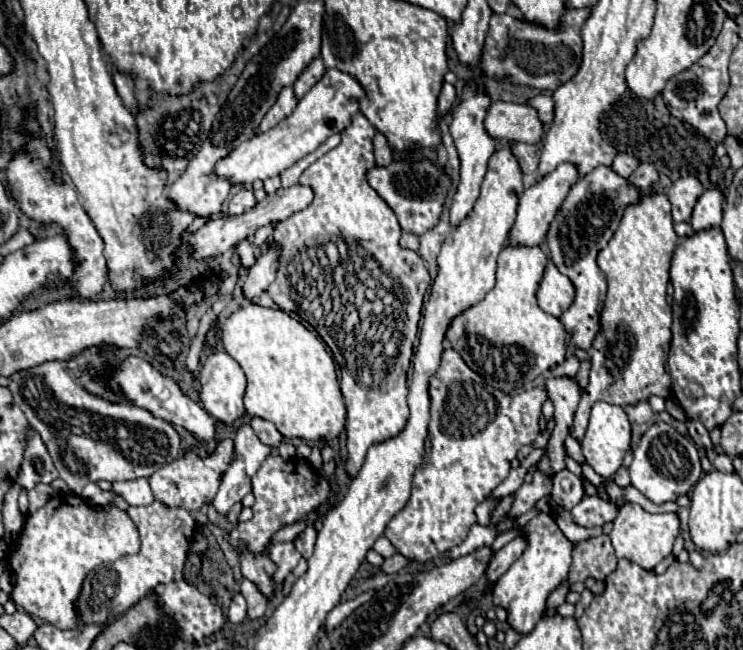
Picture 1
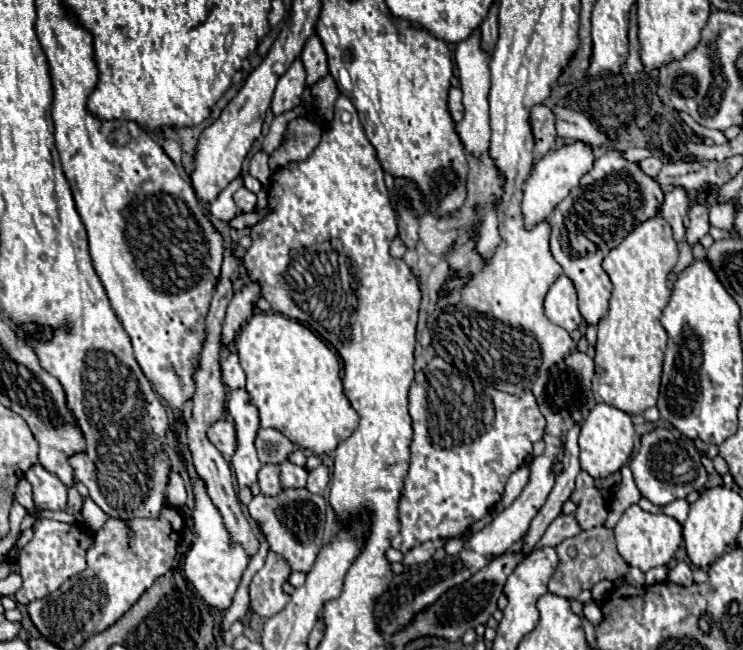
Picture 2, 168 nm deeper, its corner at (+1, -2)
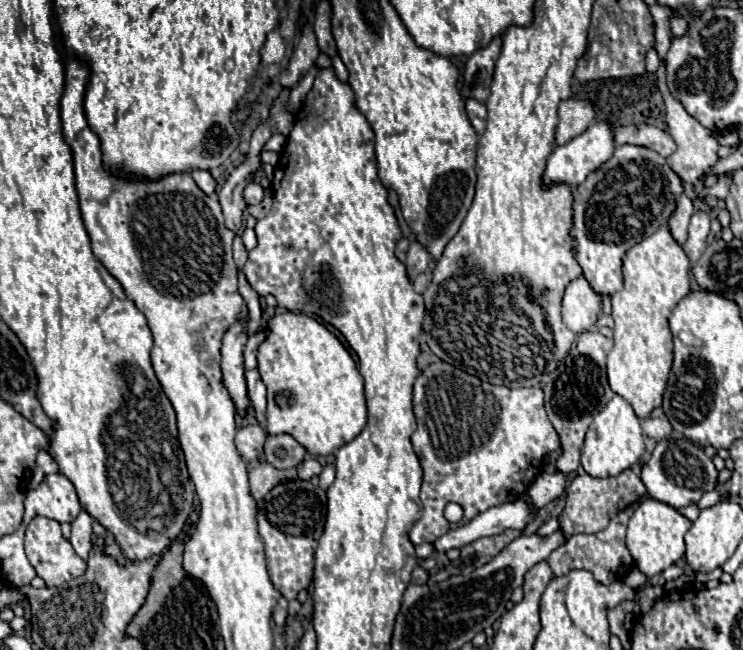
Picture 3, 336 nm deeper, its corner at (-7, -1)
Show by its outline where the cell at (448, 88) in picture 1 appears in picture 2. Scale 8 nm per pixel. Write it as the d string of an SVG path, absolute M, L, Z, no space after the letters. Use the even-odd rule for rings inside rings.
M450 88L448 110L450 110L450 116L454 122L458 122L462 118L462 92L460 92L460 88Z

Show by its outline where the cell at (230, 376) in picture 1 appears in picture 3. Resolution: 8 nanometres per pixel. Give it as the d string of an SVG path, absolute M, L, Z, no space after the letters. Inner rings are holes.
M260 329L258 333L254 333L248 343L246 343L246 349L244 349L244 363L246 363L246 369L254 369L256 367L256 353L258 353L258 345L268 337L268 329Z

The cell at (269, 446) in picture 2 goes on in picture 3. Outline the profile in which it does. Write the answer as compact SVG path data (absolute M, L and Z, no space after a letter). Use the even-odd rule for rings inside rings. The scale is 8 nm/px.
M268 435L264 457L276 465L276 469L296 467L306 455L306 449L290 435Z

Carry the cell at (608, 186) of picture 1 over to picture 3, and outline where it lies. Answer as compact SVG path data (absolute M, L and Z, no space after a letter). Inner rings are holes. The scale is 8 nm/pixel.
M620 145L610 161L576 187L572 227L576 261L600 295L612 295L622 289L622 259L626 251L668 223L676 209L676 199L670 191L670 183L676 177L656 151L640 145Z

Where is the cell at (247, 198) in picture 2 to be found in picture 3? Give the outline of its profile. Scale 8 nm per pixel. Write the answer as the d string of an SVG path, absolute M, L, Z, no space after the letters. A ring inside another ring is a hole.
M248 183L244 191L246 191L246 193L244 193L244 199L246 199L248 205L256 205L256 203L262 201L262 195L264 195L262 185L258 185L258 183Z

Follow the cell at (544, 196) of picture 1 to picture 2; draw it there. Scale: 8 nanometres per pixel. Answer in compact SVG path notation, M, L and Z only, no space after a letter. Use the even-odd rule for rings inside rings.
M584 142L562 146L560 150L552 150L550 154L546 154L536 164L530 178L524 184L524 198L522 198L524 228L532 230L536 224L544 222L554 212L554 208L568 196L568 192L578 186L580 178L592 168L592 162L594 162L592 150Z

